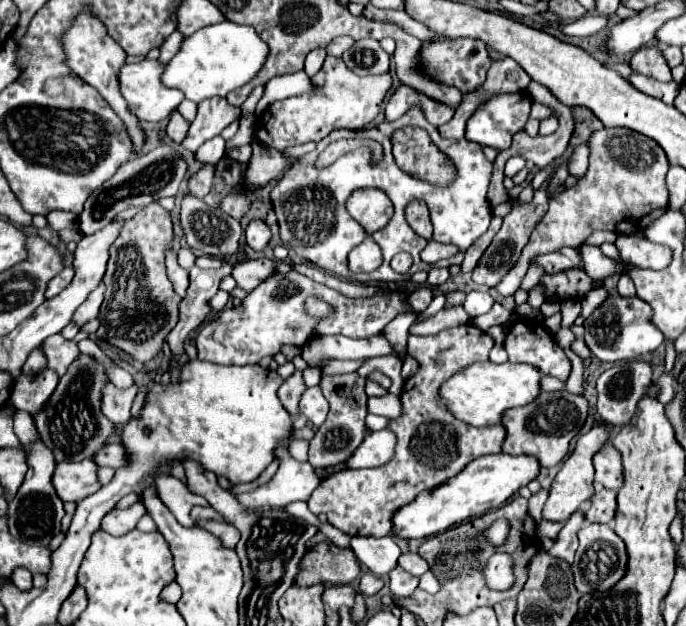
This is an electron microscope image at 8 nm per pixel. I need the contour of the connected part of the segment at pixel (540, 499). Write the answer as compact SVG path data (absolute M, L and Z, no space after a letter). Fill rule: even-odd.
M540 490L540 492L534 494L534 496L530 498L530 502L528 502L530 516L532 516L536 522L542 520L542 508L544 508L544 504L546 504L546 498L548 498L548 492L546 492L546 490Z

